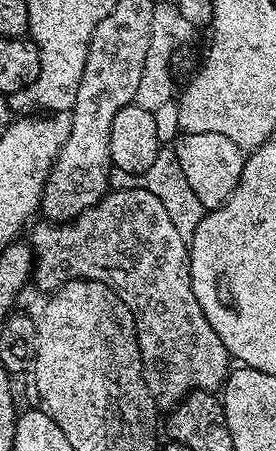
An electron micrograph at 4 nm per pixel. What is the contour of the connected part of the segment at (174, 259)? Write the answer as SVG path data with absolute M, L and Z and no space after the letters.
M146 186L127 187L124 191L112 190L103 196L103 199L71 220L70 223L54 224L50 221L39 221L35 228L30 228L31 236L29 242L31 250L35 253L35 269L33 272L33 283L36 283L41 290L46 293L54 293L63 287L69 281L74 279L92 279L93 281L101 281L109 289L113 289L117 293L117 297L121 297L121 301L125 301L125 305L135 315L135 328L137 329L137 341L141 349L141 365L143 366L143 376L145 377L145 385L149 389L149 393L153 397L156 408L174 409L191 394L192 391L209 391L218 392L223 384L227 382L229 374L229 356L225 345L221 345L221 337L217 337L217 333L213 333L213 325L209 325L209 321L205 321L205 313L201 313L201 305L197 305L197 297L193 295L193 285L191 284L191 253L189 250L188 240L181 237L181 233L177 233L177 225L173 225L173 220L169 217L169 209L163 204L163 200L159 199L153 193L147 191Z

